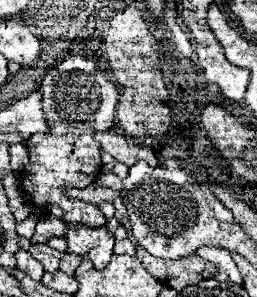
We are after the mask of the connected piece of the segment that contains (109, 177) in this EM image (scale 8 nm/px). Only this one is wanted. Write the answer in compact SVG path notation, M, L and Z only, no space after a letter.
M111 171L101 172L98 175L96 182L104 187L108 187L116 191L122 191L123 189L122 180Z

